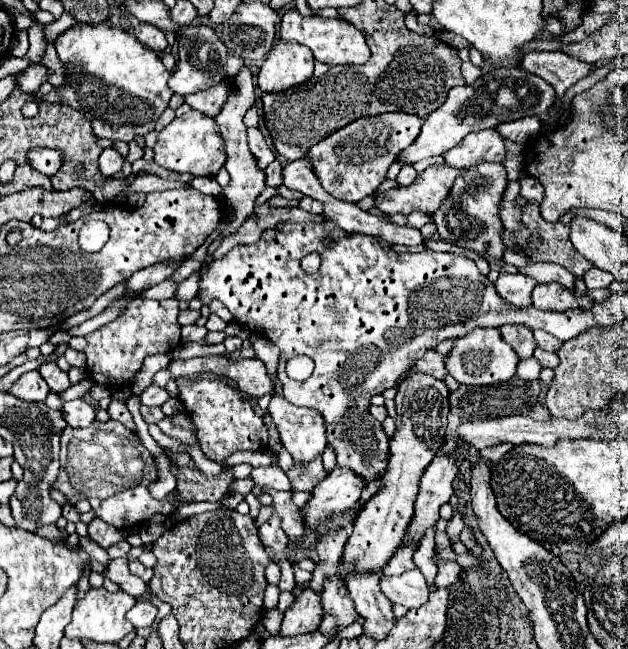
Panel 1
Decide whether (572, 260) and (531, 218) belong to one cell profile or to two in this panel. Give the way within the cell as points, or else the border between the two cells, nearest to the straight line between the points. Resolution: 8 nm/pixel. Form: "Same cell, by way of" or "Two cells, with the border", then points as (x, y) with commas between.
Same cell, by way of (552, 238)

